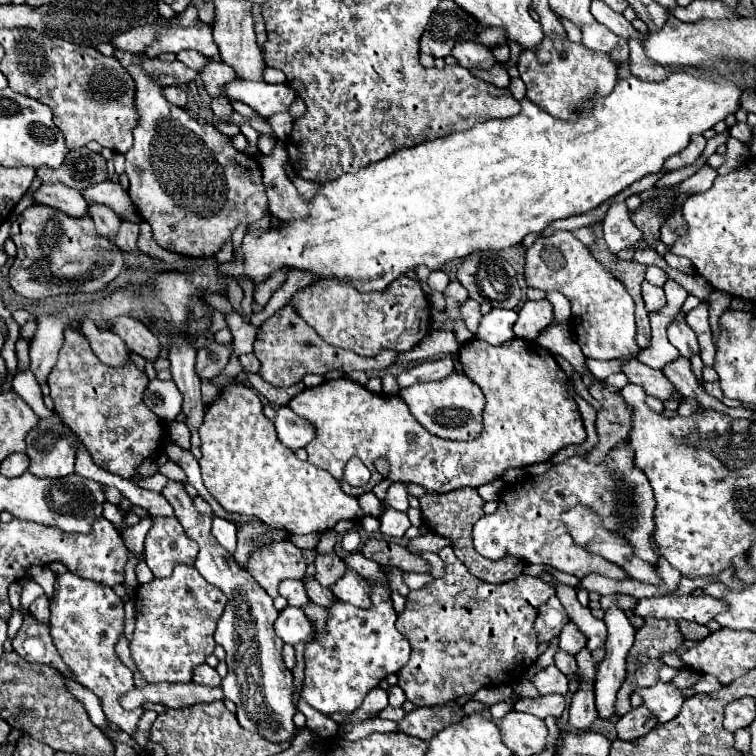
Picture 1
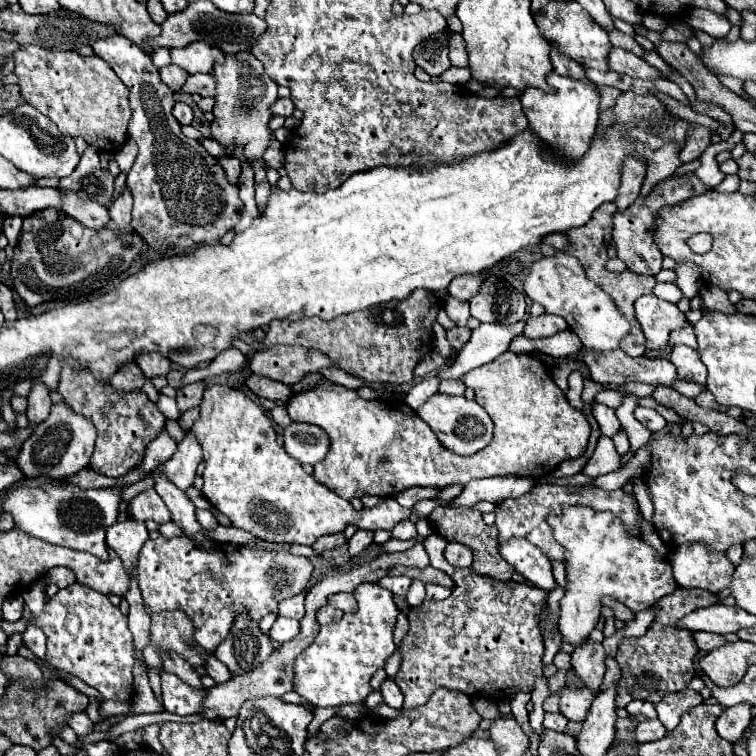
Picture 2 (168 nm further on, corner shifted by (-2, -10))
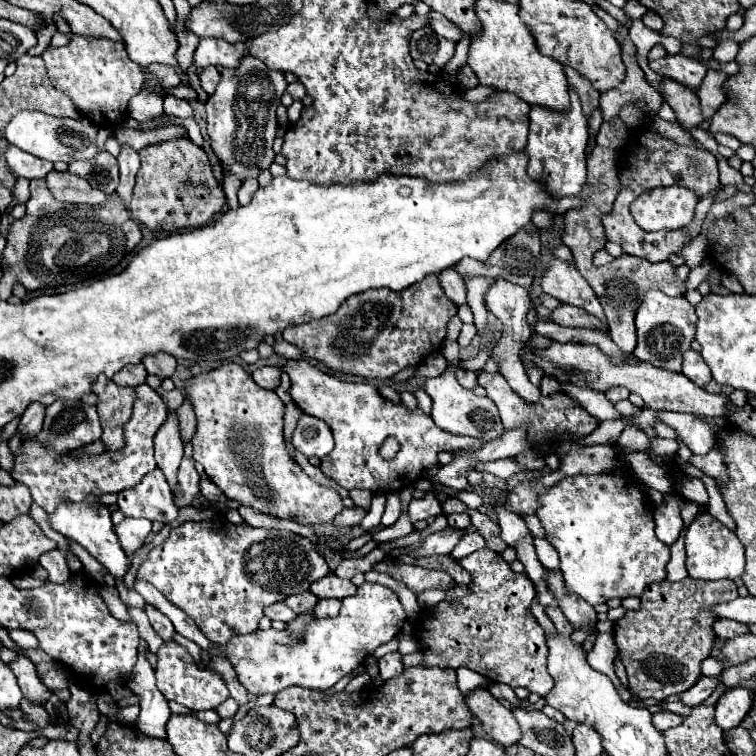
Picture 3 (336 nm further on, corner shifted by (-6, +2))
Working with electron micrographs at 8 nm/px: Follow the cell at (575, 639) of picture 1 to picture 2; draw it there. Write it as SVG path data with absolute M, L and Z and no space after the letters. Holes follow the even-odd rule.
M566 506L562 516L548 516L548 524L554 530L554 538L566 548L566 592L564 598L560 600L560 634L566 644L578 648L590 632L598 624L600 616L600 598L604 594L616 598L618 602L626 604L630 610L646 610L654 606L660 598L672 594L678 584L674 580L670 562L660 558L652 546L648 546L642 538L632 538L626 536L622 522L612 514L612 512L596 512L586 506Z

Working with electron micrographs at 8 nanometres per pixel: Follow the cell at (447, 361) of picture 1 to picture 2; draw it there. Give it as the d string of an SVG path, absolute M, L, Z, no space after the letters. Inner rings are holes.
M442 380L440 386L438 386L438 392L454 394L454 396L462 396L464 390L466 390L466 386L464 386L462 380Z

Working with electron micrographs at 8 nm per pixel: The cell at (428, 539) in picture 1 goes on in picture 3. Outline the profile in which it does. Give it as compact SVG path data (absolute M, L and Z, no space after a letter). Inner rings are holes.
M466 532L466 536L462 538L462 544L458 544L458 548L454 548L454 552L452 552L452 556L456 558L456 560L460 560L460 558L464 558L464 556L470 556L472 552L476 552L476 550L480 550L480 548L484 548L486 546L486 542L482 540L482 536L478 534L478 532Z

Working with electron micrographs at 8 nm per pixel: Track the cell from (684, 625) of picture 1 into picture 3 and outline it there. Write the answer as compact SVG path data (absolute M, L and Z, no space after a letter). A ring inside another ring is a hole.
M720 618L720 620L714 624L714 632L716 632L716 634L738 634L738 636L742 636L742 634L748 634L750 628L748 628L746 624L742 624L742 622Z

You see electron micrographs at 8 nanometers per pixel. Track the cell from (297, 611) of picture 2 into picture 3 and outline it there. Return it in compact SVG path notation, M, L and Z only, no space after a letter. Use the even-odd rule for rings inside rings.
M306 590L306 592L302 592L302 594L294 594L294 596L286 598L284 602L286 602L296 614L302 614L302 612L310 612L310 610L316 606L318 598L316 598L310 590Z

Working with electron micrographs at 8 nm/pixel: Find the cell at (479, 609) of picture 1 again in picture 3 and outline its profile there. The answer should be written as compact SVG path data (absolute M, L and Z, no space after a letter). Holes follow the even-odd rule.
M482 548L466 558L460 564L470 572L472 584L470 592L454 602L440 602L434 608L424 608L414 624L414 638L420 644L424 654L424 666L442 666L442 668L470 668L492 682L504 682L510 688L528 688L540 696L546 696L554 688L552 676L546 672L546 642L544 630L536 622L530 612L532 598L536 596L536 588L526 574L516 574L502 560L500 554L494 554L490 548Z

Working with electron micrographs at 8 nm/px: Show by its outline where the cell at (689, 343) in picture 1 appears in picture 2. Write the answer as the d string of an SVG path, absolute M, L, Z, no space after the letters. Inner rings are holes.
M676 346L672 350L670 362L678 368L678 376L682 376L682 380L692 380L692 382L706 382L706 366L700 360L698 350L688 348L688 346Z

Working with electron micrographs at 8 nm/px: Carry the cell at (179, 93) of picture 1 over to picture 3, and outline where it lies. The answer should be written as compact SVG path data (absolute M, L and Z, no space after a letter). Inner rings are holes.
M166 96L164 98L164 114L168 116L178 116L178 118L190 118L192 116L192 108L186 100L174 98L174 96Z

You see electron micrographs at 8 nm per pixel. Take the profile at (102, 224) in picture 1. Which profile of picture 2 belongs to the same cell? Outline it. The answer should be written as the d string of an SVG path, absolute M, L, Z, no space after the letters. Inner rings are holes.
M62 192L62 196L64 196L64 214L76 218L84 226L92 230L102 230L110 224L110 214L106 206L92 200L80 200L78 196L74 196L74 192Z

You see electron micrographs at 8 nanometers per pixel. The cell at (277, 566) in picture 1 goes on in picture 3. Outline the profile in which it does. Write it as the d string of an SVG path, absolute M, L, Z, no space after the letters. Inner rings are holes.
M214 512L212 518L202 522L184 522L170 530L170 536L148 552L148 558L138 570L140 580L148 580L158 588L166 600L186 612L202 634L214 644L226 644L236 634L248 634L258 628L262 610L274 602L284 602L292 594L306 592L312 582L328 574L326 560L314 550L310 540L288 530L252 528L248 524L232 524L226 514Z

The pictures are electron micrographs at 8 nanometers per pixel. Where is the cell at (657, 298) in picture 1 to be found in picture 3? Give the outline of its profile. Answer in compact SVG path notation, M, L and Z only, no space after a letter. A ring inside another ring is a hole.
M650 290L636 312L636 334L638 334L638 344L634 348L636 358L656 368L680 372L682 354L690 348L690 342L694 340L694 326L696 326L694 306L684 296L670 298L658 290Z

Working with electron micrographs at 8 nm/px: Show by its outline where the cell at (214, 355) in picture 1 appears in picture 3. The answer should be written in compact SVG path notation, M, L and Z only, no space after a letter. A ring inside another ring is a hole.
M182 402L182 406L176 410L178 418L180 418L180 434L182 434L182 442L188 444L196 432L196 416L194 410L190 408L190 402Z

